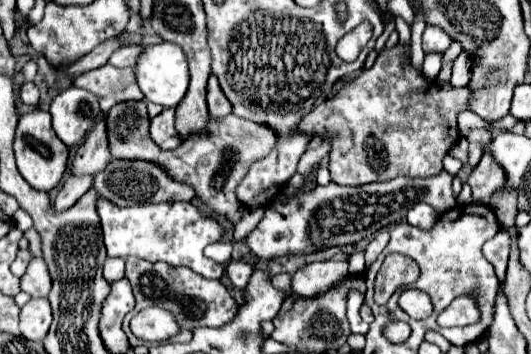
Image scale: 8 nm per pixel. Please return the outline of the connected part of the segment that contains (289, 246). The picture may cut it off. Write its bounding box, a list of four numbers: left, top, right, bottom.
[244,171,456,259]

